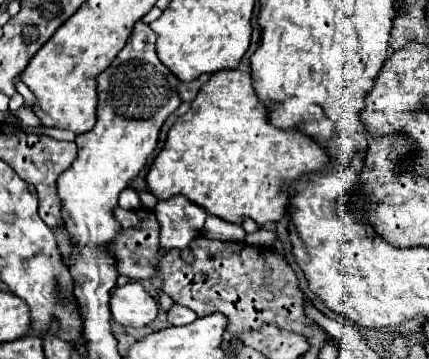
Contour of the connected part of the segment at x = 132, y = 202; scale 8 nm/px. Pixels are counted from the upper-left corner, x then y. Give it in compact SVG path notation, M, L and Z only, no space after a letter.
M126 188L126 190L120 194L118 204L120 204L120 208L126 208L126 210L136 210L136 208L140 208L140 200L138 200L138 194L134 192L134 188Z

